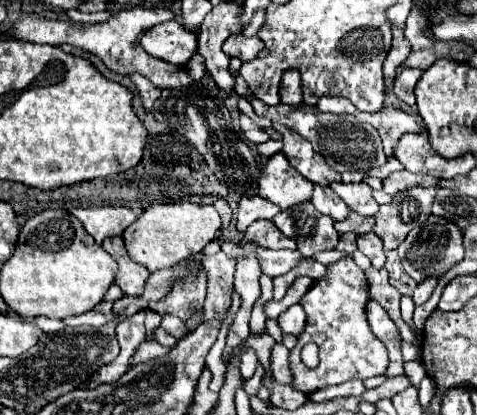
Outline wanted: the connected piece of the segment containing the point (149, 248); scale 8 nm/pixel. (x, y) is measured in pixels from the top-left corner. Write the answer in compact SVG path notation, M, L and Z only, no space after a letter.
M174 202L174 204L154 204L144 210L144 214L126 228L122 234L128 254L134 262L144 264L150 272L174 266L176 262L196 256L204 250L208 242L214 240L220 230L220 216L214 206Z

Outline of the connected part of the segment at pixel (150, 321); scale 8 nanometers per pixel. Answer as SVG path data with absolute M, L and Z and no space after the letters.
M146 310L146 336L148 336L148 338L152 338L154 330L160 326L160 320L162 320L160 314L156 314L156 312L152 312L152 310Z

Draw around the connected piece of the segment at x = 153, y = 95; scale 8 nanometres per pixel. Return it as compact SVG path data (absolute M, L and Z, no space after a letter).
M132 74L130 80L136 84L138 88L138 94L140 94L140 100L142 100L142 106L144 110L152 110L152 104L158 100L160 96L160 88L154 88L154 84L150 84L150 80L146 80L144 76L140 74Z

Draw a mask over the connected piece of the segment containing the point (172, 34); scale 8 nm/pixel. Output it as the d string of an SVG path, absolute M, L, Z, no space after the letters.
M170 20L156 24L142 36L142 48L170 64L184 66L198 50L196 32L182 28L180 22Z

